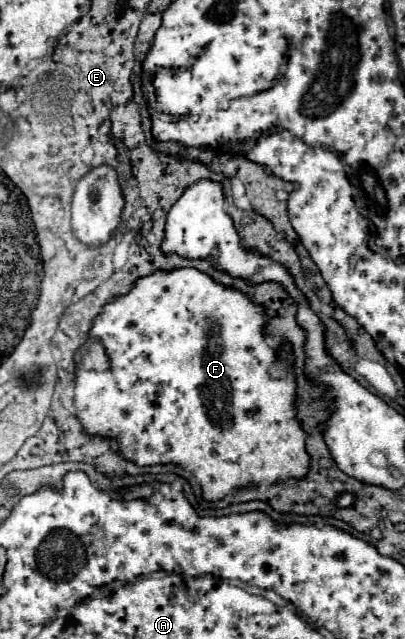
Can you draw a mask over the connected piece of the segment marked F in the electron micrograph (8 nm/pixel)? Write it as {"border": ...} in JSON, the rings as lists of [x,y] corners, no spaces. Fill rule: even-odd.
{"border":[[[175,269],[175,271],[157,271],[153,275],[141,277],[133,289],[127,295],[117,297],[117,301],[107,303],[103,313],[95,319],[95,325],[91,329],[93,337],[99,337],[99,341],[105,345],[105,351],[111,359],[111,367],[105,373],[95,371],[77,371],[75,377],[75,407],[79,413],[79,419],[89,435],[107,435],[117,441],[119,451],[125,459],[137,463],[137,465],[163,465],[163,463],[175,463],[183,469],[191,471],[197,483],[203,489],[203,497],[217,501],[225,495],[233,493],[239,487],[247,485],[263,485],[263,483],[277,483],[287,477],[303,479],[309,469],[309,455],[305,451],[305,439],[301,425],[295,419],[295,377],[291,373],[291,365],[281,365],[279,353],[275,347],[269,347],[269,339],[263,335],[267,315],[261,305],[253,305],[251,299],[231,287],[223,287],[215,283],[209,275],[197,271],[197,269]],[[271,371],[281,371],[279,375],[271,377]]]}

